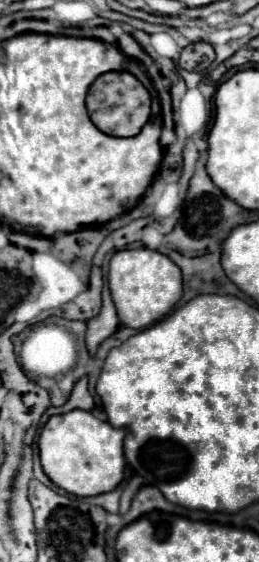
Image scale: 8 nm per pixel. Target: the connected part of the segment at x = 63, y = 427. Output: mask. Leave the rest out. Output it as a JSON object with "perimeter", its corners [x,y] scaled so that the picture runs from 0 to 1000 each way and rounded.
{"perimeter":[[[290,728],[251,738],[205,738],[151,774],[166,838],[259,877],[305,884],[421,877],[479,852],[479,778],[483,763],[429,760],[413,749],[359,740],[351,731]]]}

